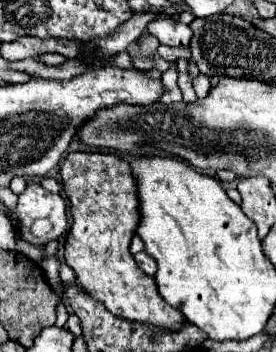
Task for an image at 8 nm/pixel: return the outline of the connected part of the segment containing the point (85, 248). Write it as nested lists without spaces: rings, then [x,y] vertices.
[[[70,152],[60,166],[60,182],[72,212],[72,226],[64,242],[64,262],[74,270],[78,284],[118,318],[170,330],[182,328],[184,316],[164,302],[154,278],[136,266],[128,250],[140,220],[136,182],[128,162],[116,154]]]

